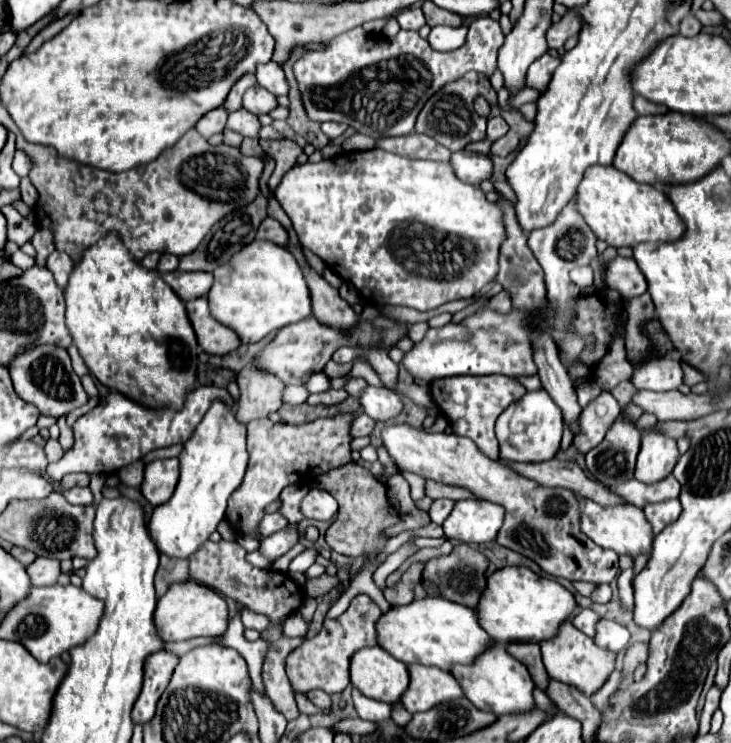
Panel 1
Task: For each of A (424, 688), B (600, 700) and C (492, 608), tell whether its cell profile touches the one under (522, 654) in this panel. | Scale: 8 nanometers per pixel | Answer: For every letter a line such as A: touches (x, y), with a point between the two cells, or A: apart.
A: apart
B: apart
C: touches (523, 641)

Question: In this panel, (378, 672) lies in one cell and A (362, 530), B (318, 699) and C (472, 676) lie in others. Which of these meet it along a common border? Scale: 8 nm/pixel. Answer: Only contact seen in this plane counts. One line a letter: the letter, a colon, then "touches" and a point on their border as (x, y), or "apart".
A: apart
B: apart
C: apart

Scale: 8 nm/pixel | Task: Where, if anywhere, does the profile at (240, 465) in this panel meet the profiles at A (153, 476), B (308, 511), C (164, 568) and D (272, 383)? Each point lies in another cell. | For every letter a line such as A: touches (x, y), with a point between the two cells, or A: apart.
A: touches (175, 485)
B: apart
C: touches (173, 556)
D: touches (237, 419)

